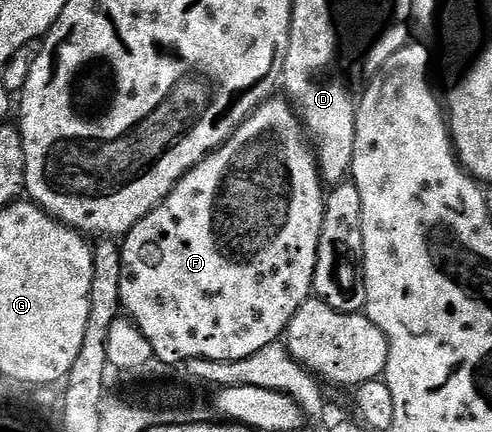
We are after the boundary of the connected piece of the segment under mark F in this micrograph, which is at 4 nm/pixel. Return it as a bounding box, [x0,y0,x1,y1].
[121,99,325,363]

